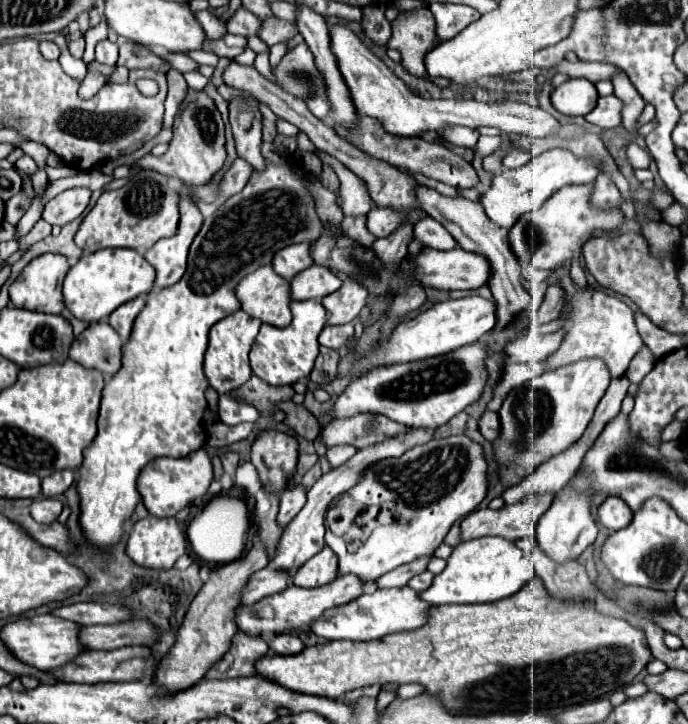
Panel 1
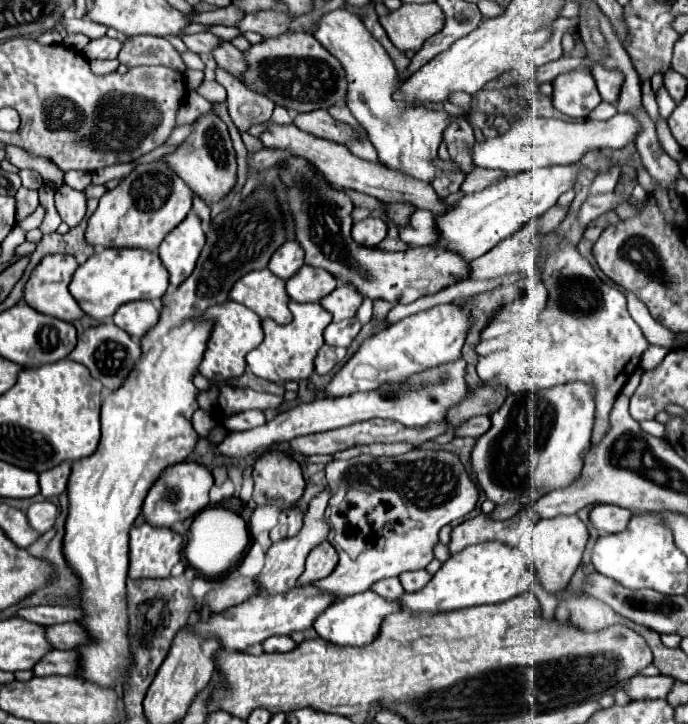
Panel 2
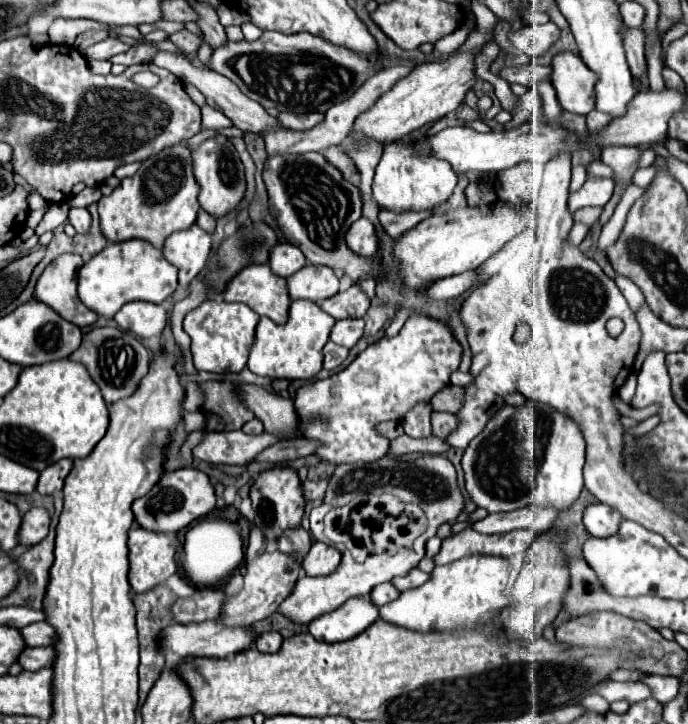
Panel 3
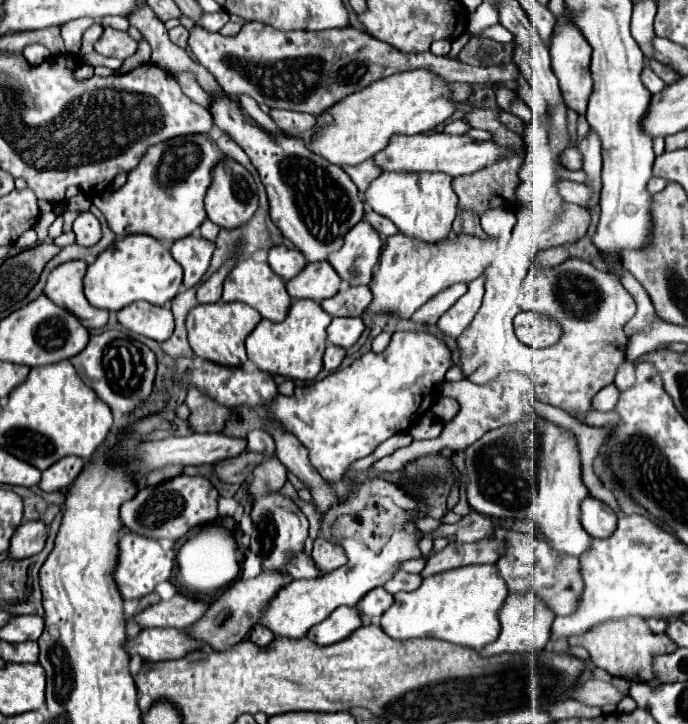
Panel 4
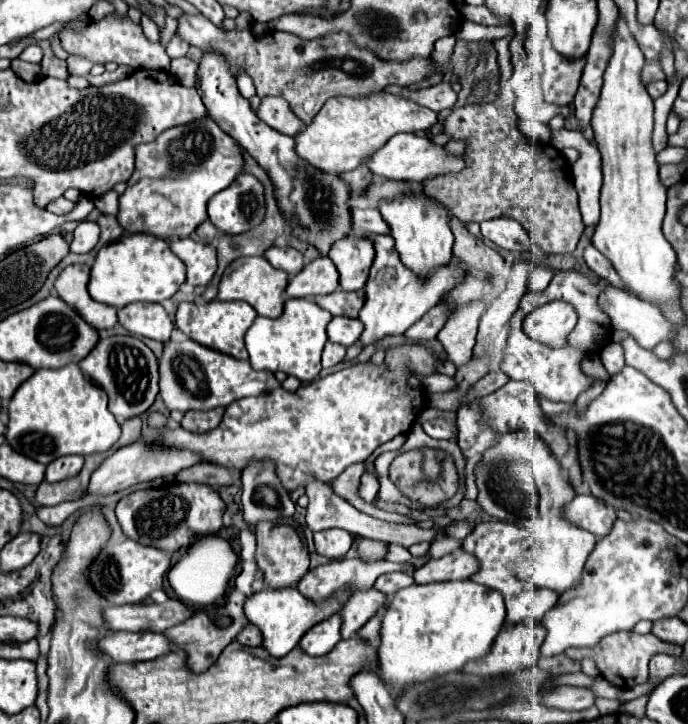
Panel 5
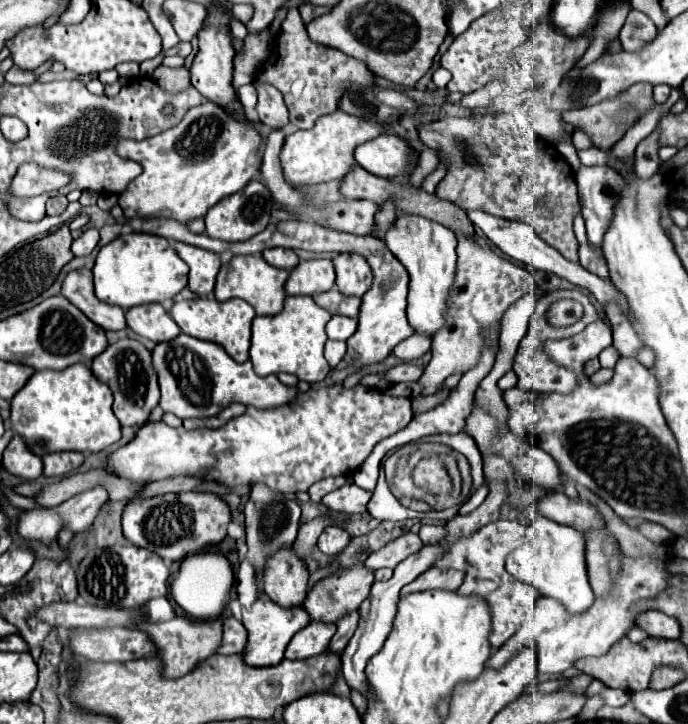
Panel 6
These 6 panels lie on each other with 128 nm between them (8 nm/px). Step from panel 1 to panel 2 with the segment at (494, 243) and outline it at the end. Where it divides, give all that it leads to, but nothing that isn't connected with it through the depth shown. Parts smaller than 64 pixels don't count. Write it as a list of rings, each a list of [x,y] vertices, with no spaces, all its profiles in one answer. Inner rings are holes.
[[[268,124],[268,128],[260,134],[260,140],[268,148],[284,148],[284,150],[292,152],[292,156],[304,156],[320,172],[324,172],[324,176],[330,180],[330,184],[370,194],[370,196],[378,198],[384,204],[408,202],[408,204],[414,204],[416,208],[424,208],[424,210],[430,210],[434,214],[440,214],[440,212],[444,212],[448,208],[436,196],[436,192],[432,190],[430,184],[422,184],[420,180],[412,180],[410,176],[402,176],[400,172],[392,172],[390,168],[384,168],[378,162],[366,162],[366,160],[354,156],[344,144],[310,136],[308,132],[302,132],[300,128],[296,128],[294,124],[284,124],[284,126]]]

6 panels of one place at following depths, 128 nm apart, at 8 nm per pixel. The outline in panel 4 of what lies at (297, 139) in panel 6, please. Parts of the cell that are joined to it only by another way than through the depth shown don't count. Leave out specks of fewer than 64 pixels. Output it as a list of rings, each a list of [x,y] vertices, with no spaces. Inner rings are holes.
[[[428,70],[394,74],[336,102],[326,114],[332,122],[316,126],[308,148],[336,166],[354,166],[386,148],[392,134],[422,134],[434,130],[454,112],[450,90],[444,80]]]

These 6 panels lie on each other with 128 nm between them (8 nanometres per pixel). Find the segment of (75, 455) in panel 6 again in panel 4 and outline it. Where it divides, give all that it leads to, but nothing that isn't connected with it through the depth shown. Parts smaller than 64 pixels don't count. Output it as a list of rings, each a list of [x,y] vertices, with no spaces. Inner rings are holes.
[[[66,456],[64,460],[58,460],[56,464],[52,464],[52,468],[42,472],[42,480],[40,480],[40,488],[44,492],[54,492],[54,490],[66,490],[66,486],[70,486],[76,476],[80,474],[80,470],[84,468],[84,460],[78,456]]]

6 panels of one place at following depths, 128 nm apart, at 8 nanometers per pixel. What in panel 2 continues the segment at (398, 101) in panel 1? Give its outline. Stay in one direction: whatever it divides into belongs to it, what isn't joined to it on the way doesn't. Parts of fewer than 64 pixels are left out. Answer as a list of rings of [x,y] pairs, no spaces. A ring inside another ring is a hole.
[[[338,8],[316,18],[312,24],[312,36],[342,62],[348,78],[346,104],[354,118],[368,132],[370,142],[378,150],[380,162],[424,184],[432,184],[440,176],[440,168],[436,166],[436,162],[442,132],[454,116],[448,116],[446,112],[434,112],[424,106],[412,108],[404,102],[396,102],[392,94],[398,82],[396,68],[390,56],[386,54],[382,44],[366,30],[364,22],[346,8]]]

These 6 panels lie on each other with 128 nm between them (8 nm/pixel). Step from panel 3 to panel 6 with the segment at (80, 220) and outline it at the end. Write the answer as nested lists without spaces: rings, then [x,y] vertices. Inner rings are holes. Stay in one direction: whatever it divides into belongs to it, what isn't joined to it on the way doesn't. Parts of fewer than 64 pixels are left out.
[[[90,228],[90,230],[84,230],[84,234],[72,242],[72,252],[74,256],[88,256],[98,244],[98,230]]]

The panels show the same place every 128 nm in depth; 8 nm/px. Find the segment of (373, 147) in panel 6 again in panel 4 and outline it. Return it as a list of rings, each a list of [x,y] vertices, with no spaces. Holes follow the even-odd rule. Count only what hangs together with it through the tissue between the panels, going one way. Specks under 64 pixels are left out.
[[[396,134],[392,136],[390,144],[380,150],[374,156],[374,164],[382,172],[408,172],[408,174],[418,174],[418,172],[444,172],[452,178],[472,174],[476,170],[482,170],[484,166],[492,164],[500,156],[508,156],[510,152],[494,142],[476,142],[470,140],[468,136],[446,136],[446,134],[416,134],[416,136],[404,136]]]

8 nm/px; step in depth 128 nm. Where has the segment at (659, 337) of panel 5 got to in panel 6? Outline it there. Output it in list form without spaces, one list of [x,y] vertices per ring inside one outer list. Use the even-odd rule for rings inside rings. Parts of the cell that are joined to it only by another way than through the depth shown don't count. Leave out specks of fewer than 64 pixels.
[[[470,210],[470,212],[468,212],[468,218],[472,220],[474,226],[482,228],[482,232],[484,232],[504,254],[508,254],[510,258],[514,258],[514,260],[518,260],[518,262],[522,262],[522,264],[526,264],[526,266],[532,266],[532,268],[536,268],[536,270],[542,270],[542,272],[554,272],[556,276],[560,276],[560,278],[572,282],[574,286],[588,288],[588,290],[598,298],[598,302],[600,302],[602,306],[604,306],[604,302],[608,302],[608,300],[616,300],[616,302],[620,302],[620,304],[624,306],[624,312],[628,314],[628,304],[626,304],[624,296],[622,296],[616,288],[612,288],[612,284],[610,284],[608,280],[604,280],[604,278],[600,278],[600,276],[596,276],[596,274],[592,274],[592,272],[588,272],[588,270],[584,270],[580,264],[574,264],[574,262],[566,260],[556,248],[548,246],[528,224],[524,224],[524,222],[512,222],[512,220],[506,220],[506,218],[496,218],[496,216],[492,216],[492,214],[484,212],[484,210]]]

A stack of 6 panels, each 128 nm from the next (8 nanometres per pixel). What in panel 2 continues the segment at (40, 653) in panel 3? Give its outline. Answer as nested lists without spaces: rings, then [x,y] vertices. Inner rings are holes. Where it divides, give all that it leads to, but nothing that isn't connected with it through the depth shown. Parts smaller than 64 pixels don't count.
[[[50,650],[44,658],[32,668],[34,676],[74,676],[76,674],[76,652],[74,650]]]

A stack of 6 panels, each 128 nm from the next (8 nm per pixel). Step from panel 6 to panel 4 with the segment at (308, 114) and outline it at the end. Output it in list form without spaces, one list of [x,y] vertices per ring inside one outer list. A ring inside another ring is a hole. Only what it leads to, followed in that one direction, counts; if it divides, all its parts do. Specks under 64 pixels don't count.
[[[248,22],[236,36],[224,36],[220,32],[210,32],[200,26],[190,30],[188,38],[190,50],[196,54],[198,62],[208,68],[222,90],[228,96],[248,94],[258,104],[270,108],[284,108],[320,116],[326,108],[342,100],[344,96],[370,86],[376,80],[408,72],[408,70],[428,70],[446,82],[492,82],[504,84],[516,80],[520,70],[516,64],[502,64],[492,68],[476,68],[452,60],[448,56],[434,56],[432,52],[404,54],[386,42],[380,42],[366,32],[352,26],[304,32],[304,30],[276,30],[268,24]]]

